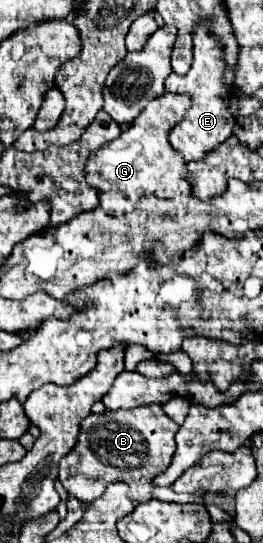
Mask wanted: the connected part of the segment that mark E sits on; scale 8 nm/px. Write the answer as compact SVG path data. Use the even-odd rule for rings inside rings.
M200 23L194 31L194 63L186 75L172 73L166 81L168 93L178 95L190 95L192 107L186 111L182 121L170 131L170 143L172 147L182 153L186 161L198 161L208 151L212 151L220 141L226 141L232 135L234 127L234 115L230 113L230 89L224 87L222 75L224 75L224 59L222 59L222 45L212 37L206 29L206 23Z

